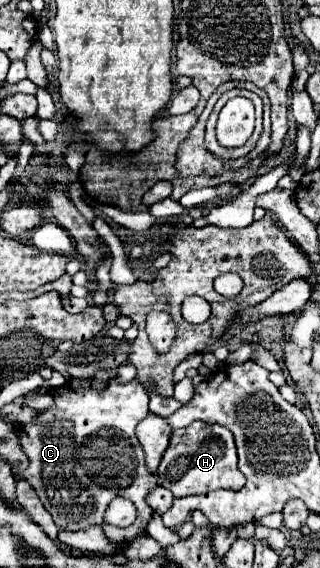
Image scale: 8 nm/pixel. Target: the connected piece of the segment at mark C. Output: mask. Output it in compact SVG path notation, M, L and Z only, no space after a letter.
M72 379L52 395L54 407L42 411L32 425L18 429L22 449L30 459L30 467L20 477L36 489L54 523L68 531L102 523L108 501L114 497L130 499L138 509L136 523L126 529L104 525L108 539L120 545L130 543L146 531L154 515L146 497L158 487L156 475L148 473L144 465L144 449L134 435L136 423L148 415L148 391L136 379L128 383L110 379L100 389L92 379Z

